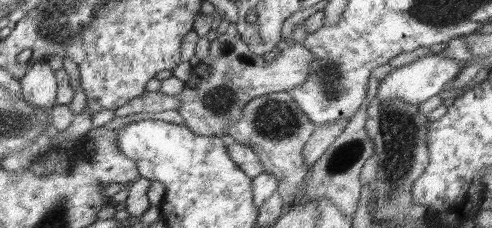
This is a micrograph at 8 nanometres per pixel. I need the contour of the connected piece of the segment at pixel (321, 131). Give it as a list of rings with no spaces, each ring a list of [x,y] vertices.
[[[351,118],[329,122],[329,124],[323,124],[315,129],[302,150],[305,166],[312,167],[325,154],[335,139],[345,131],[345,125],[349,123],[349,119]]]

